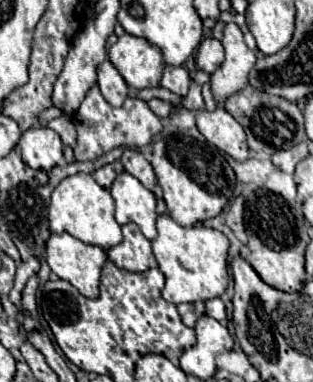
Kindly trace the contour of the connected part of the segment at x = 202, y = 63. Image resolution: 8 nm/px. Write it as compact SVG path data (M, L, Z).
M206 38L206 40L202 40L202 44L198 46L196 66L198 66L200 70L204 70L206 74L212 74L212 72L222 64L222 58L224 58L224 50L222 50L220 40Z

